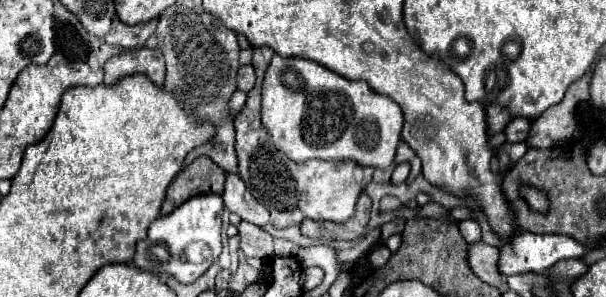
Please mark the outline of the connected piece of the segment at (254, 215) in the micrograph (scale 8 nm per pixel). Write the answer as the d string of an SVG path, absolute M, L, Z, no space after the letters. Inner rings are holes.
M228 174L226 178L226 190L224 190L224 204L230 212L238 214L242 220L264 226L268 224L268 210L248 192L244 186L244 180L238 174Z

